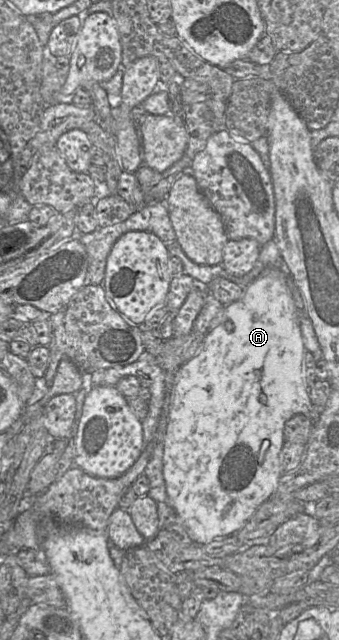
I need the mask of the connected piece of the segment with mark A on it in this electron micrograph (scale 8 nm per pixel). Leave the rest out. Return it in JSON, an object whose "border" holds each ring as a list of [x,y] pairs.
{"border":[[[279,268],[267,269],[244,288],[240,299],[223,307],[213,321],[211,329],[205,335],[200,350],[175,372],[169,419],[163,440],[163,478],[168,502],[195,544],[202,546],[211,540],[236,534],[257,508],[273,496],[282,475],[280,454],[284,444],[283,428],[285,422],[296,414],[314,414],[314,407],[310,401],[309,391],[303,377],[302,362],[306,350],[303,344],[299,319],[300,312],[293,299],[291,280],[287,271]]]}

